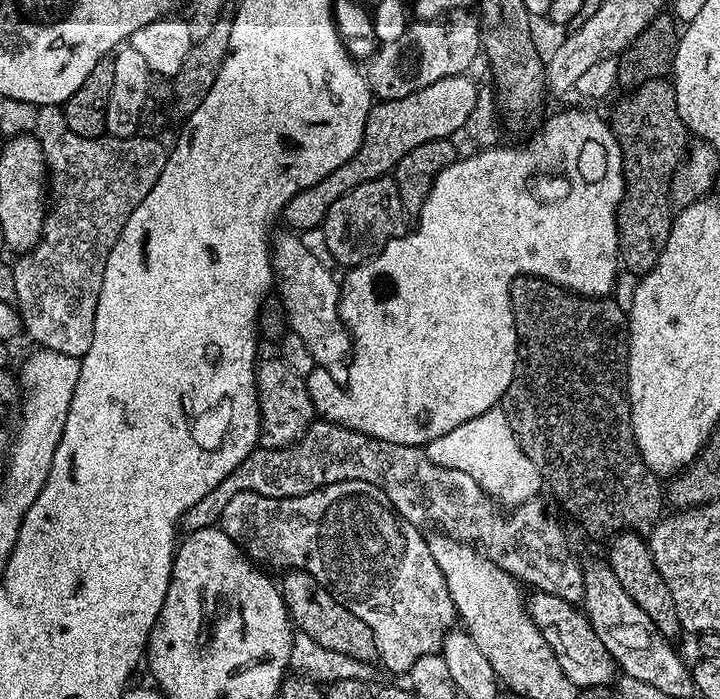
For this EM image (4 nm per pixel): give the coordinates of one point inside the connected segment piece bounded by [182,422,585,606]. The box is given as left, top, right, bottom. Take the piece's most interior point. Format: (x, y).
(526, 541)

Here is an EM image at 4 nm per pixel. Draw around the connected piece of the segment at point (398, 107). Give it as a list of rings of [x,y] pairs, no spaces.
[[[469,75],[442,78],[442,82],[433,82],[414,94],[406,94],[406,98],[397,100],[381,100],[373,103],[370,114],[366,118],[366,130],[362,138],[362,146],[334,174],[322,178],[322,182],[314,182],[306,190],[294,194],[285,206],[282,220],[289,229],[297,233],[311,228],[319,228],[326,218],[326,210],[342,198],[354,186],[362,186],[362,182],[370,182],[379,176],[389,175],[407,152],[414,150],[414,146],[422,146],[422,142],[431,140],[447,140],[455,137],[455,132],[465,127],[470,114],[474,111],[474,104],[479,96],[477,81]]]

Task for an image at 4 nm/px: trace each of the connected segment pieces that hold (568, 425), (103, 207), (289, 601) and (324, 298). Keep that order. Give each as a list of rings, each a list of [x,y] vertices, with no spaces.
[[[521,274],[512,279],[508,291],[512,299],[512,313],[516,323],[516,369],[514,378],[510,378],[510,386],[506,390],[502,407],[506,414],[506,422],[510,422],[510,430],[514,430],[516,441],[520,448],[534,462],[540,471],[541,481],[560,499],[560,504],[572,516],[580,519],[580,524],[592,536],[611,538],[620,532],[647,533],[661,519],[666,508],[666,492],[662,487],[661,477],[651,472],[642,458],[636,445],[634,430],[632,429],[632,415],[628,401],[628,321],[626,313],[616,305],[612,298],[593,298],[590,296],[577,296],[575,292],[561,288],[550,280],[543,280],[541,276]]]
[[[45,104],[40,108],[34,131],[36,140],[46,154],[50,173],[50,207],[47,209],[42,234],[31,252],[15,257],[14,270],[15,303],[22,321],[23,331],[41,348],[49,348],[58,354],[70,354],[83,358],[90,350],[94,338],[94,314],[98,310],[98,294],[102,290],[106,258],[122,234],[122,226],[130,222],[130,214],[138,210],[138,202],[150,194],[158,182],[168,161],[169,149],[159,144],[159,139],[145,138],[143,135],[118,138],[107,134],[98,139],[82,138],[74,134],[66,124],[63,107]]]
[[[297,568],[285,571],[283,576],[284,581],[281,579],[278,587],[284,597],[284,605],[288,607],[288,616],[299,632],[310,634],[310,638],[314,638],[318,646],[326,646],[326,650],[338,650],[338,654],[369,662],[377,659],[376,642],[370,626],[355,616],[333,592]]]
[[[284,230],[279,236],[280,233],[271,241],[272,274],[275,291],[280,291],[280,304],[288,315],[288,327],[302,338],[319,367],[325,368],[337,382],[347,381],[354,341],[340,317],[341,281],[332,277],[332,268],[322,266],[322,262],[306,250],[299,235]]]

